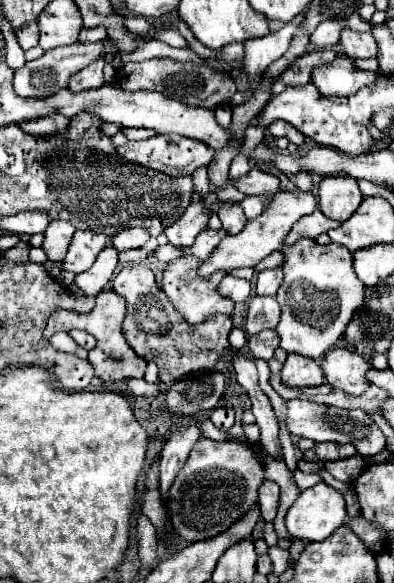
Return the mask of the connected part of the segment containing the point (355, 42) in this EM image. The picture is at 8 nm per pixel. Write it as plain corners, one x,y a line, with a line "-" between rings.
344,30
340,50
352,58
372,58
378,54
378,44
372,34

